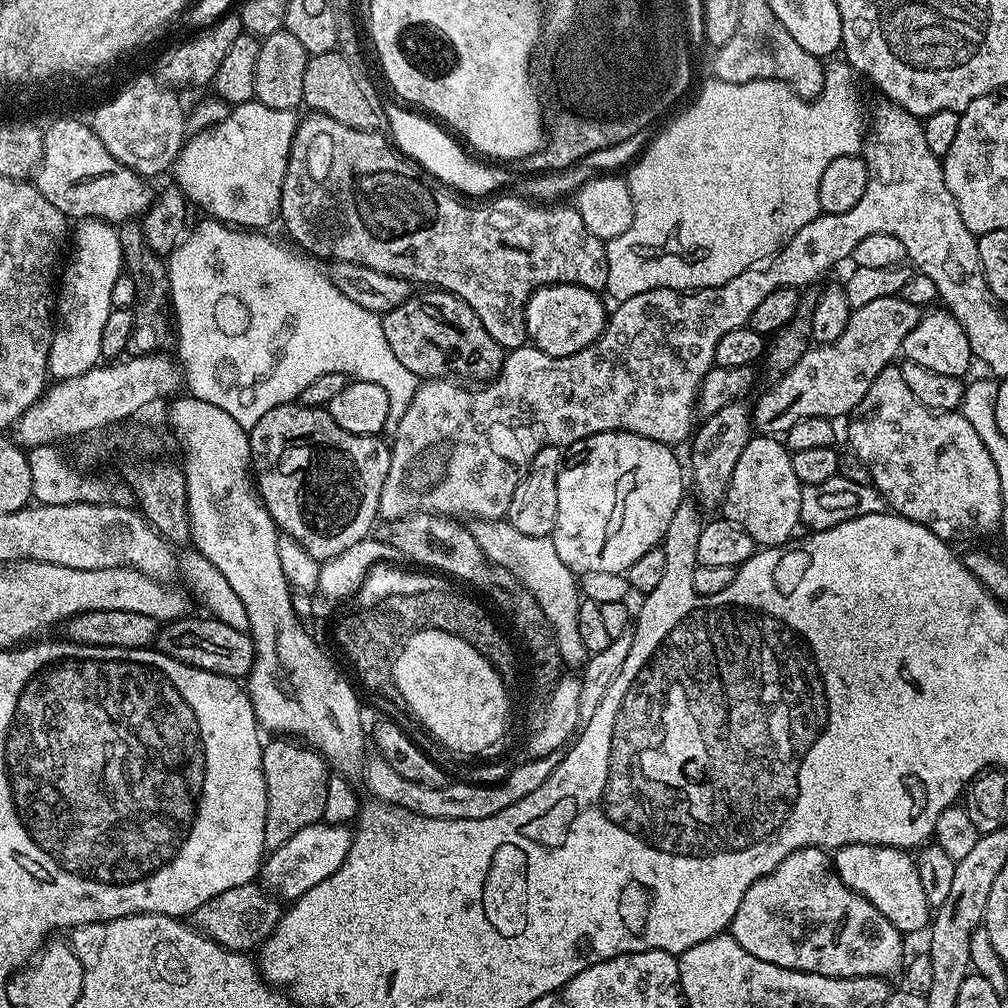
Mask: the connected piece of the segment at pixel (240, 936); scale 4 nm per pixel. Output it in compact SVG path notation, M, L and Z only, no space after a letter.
M253 882L234 886L234 890L226 890L218 894L218 898L210 898L210 902L202 902L202 906L192 912L190 920L197 932L218 942L218 946L231 952L248 954L259 949L267 940L278 926L281 915L281 901L272 893L264 891L259 883Z

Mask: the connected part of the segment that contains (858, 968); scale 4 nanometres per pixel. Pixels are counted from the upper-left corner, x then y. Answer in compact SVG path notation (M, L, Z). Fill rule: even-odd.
M796 848L770 874L758 879L742 894L730 925L730 935L754 958L799 972L824 976L882 976L899 973L905 963L900 955L905 937L864 896L857 896L838 878L829 853L822 848Z

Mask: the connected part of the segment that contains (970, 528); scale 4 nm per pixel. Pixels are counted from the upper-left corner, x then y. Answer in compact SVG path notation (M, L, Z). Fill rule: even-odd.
M889 366L880 371L870 390L866 390L866 398L851 412L848 422L851 451L865 464L872 487L877 488L885 505L896 515L918 522L918 526L926 526L926 530L949 542L1001 531L1002 483L994 459L978 432L961 414L937 414L922 406L922 402L910 394L910 386L906 386L906 378L902 378L899 367Z

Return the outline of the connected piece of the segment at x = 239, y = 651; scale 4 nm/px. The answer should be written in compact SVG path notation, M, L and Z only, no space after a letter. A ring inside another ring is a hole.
M191 616L165 623L156 637L155 651L166 654L186 666L194 666L198 670L233 678L247 677L253 662L256 661L252 638L247 631L234 630L215 618L199 620L198 617Z

